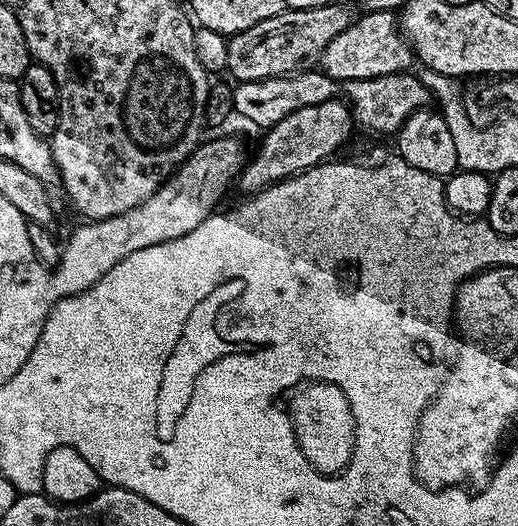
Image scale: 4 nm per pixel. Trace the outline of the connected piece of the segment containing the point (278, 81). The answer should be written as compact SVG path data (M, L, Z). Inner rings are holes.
M322 70L292 72L290 76L274 76L264 80L244 80L233 88L233 112L236 117L244 116L259 130L266 130L281 122L281 118L289 118L297 110L305 110L305 106L317 106L317 102L325 102L340 95L340 81L329 78Z

